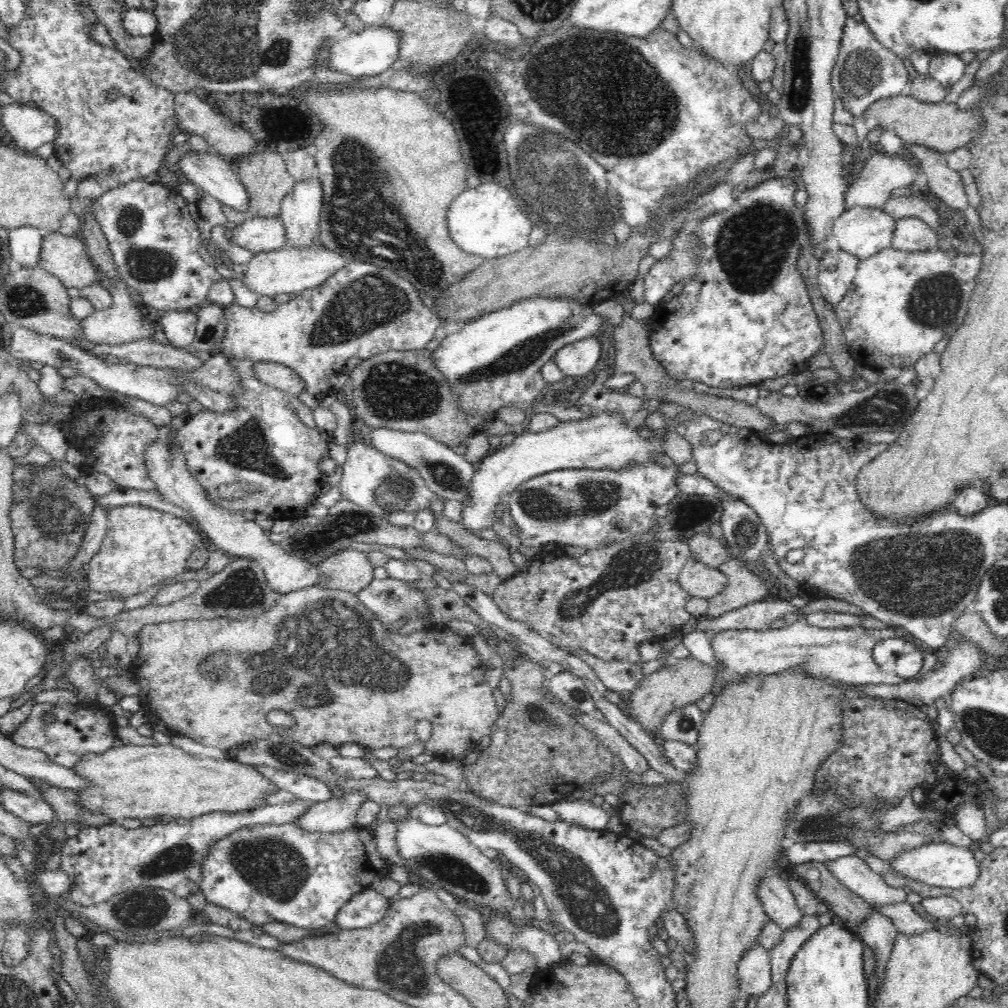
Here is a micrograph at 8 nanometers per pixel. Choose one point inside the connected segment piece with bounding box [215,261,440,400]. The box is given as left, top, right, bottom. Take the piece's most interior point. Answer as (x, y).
(362, 310)

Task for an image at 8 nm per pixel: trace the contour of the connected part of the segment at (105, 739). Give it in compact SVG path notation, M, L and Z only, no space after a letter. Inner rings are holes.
M90 702L90 704L80 703L75 709L66 709L66 707L54 707L51 703L36 703L31 709L31 713L28 718L14 731L8 734L10 740L14 741L18 746L24 748L37 748L48 755L48 758L60 766L67 766L72 768L81 760L85 754L88 753L103 753L109 748L114 746L113 742L118 740L118 736L115 733L116 725L115 717L109 711L110 706L101 707L98 702ZM49 712L55 716L55 721L46 723L44 721L44 714Z

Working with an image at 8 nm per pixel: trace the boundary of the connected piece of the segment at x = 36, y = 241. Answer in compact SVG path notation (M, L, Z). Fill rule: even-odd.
M21 226L9 231L9 251L15 265L38 267L43 237L34 226Z

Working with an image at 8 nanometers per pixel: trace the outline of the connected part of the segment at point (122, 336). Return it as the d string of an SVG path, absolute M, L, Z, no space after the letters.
M122 278L103 280L101 285L113 296L113 303L106 310L94 311L94 314L81 319L81 336L87 340L88 347L95 344L106 343L109 345L121 345L133 340L161 340L163 341L160 327L155 322L150 322L140 312L137 304L128 293L128 286Z

